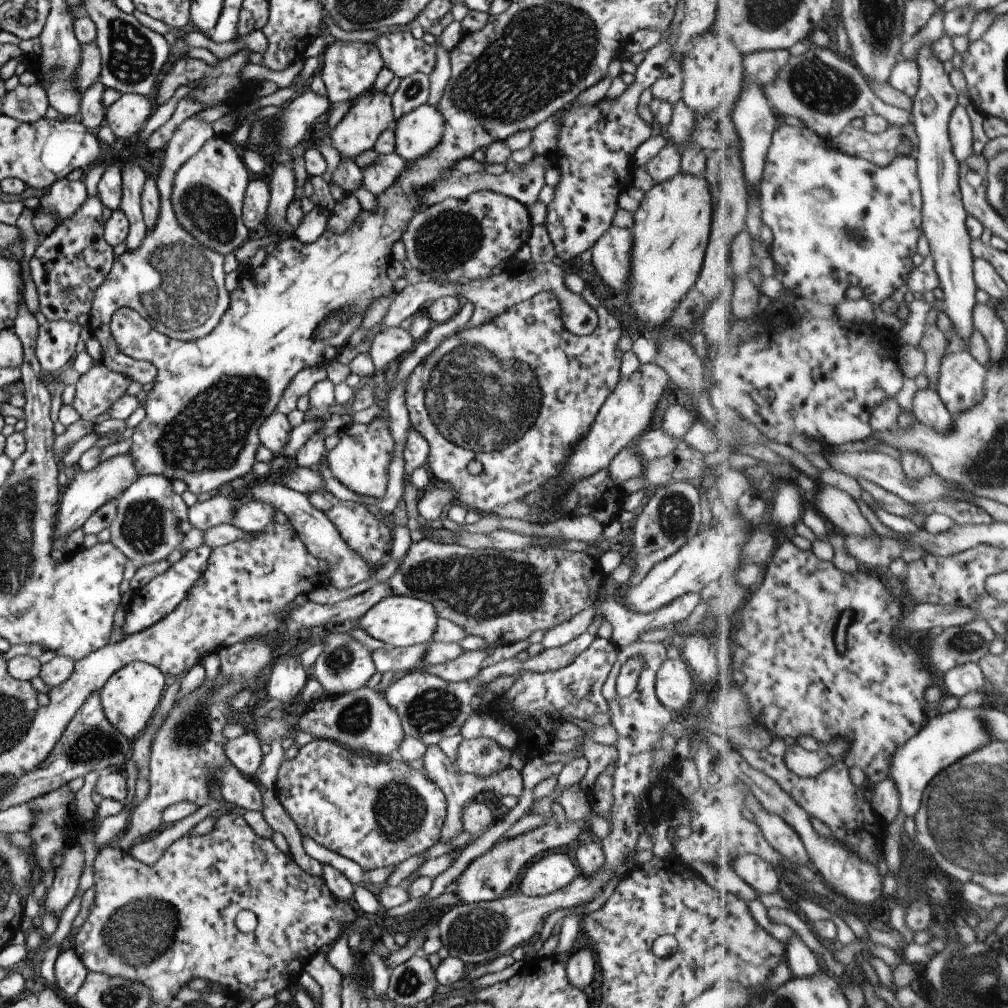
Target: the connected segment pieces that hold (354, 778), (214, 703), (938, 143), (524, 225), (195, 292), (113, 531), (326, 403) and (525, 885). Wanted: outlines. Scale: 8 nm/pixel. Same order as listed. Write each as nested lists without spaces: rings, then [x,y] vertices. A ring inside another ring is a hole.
[[[314,738],[293,759],[284,758],[274,788],[278,802],[302,836],[357,862],[366,871],[394,868],[438,843],[446,818],[446,796],[433,780],[399,757],[376,761],[326,738]]]
[[[247,640],[232,646],[219,648],[216,652],[220,658],[220,674],[218,674],[218,678],[210,680],[210,678],[206,677],[198,688],[184,696],[184,699],[180,700],[180,702],[175,703],[168,716],[166,716],[164,724],[156,732],[156,736],[152,740],[152,754],[150,754],[150,774],[148,774],[150,790],[148,790],[148,796],[140,804],[133,804],[128,825],[124,832],[113,841],[113,844],[124,851],[129,851],[133,846],[132,842],[136,838],[145,838],[146,834],[160,831],[160,826],[163,822],[162,814],[174,802],[194,802],[198,807],[207,804],[212,799],[210,796],[210,786],[212,784],[216,784],[220,788],[224,801],[231,802],[246,810],[262,810],[263,793],[260,791],[260,786],[246,778],[245,774],[242,774],[230,762],[226,752],[224,752],[224,746],[228,742],[228,739],[224,736],[224,728],[232,720],[232,710],[230,710],[228,700],[242,690],[254,692],[259,688],[258,678],[260,678],[260,674],[264,670],[268,670],[272,666],[272,662],[276,658],[274,652],[276,652],[276,648],[272,645],[270,646],[264,640]]]
[[[926,46],[918,54],[921,66],[921,87],[914,99],[913,123],[920,134],[919,160],[920,180],[924,192],[924,233],[930,238],[932,255],[936,258],[936,268],[942,280],[941,289],[946,294],[945,312],[954,323],[957,336],[966,342],[972,338],[976,323],[974,320],[976,292],[981,284],[975,278],[975,253],[973,238],[968,226],[969,212],[966,208],[960,184],[961,162],[954,154],[954,144],[950,134],[950,123],[957,106],[960,106],[960,92],[952,82],[952,74],[946,72],[932,50]]]
[[[480,190],[465,199],[446,198],[424,207],[406,226],[402,242],[406,259],[425,278],[450,284],[486,280],[500,262],[509,262],[528,244],[533,224],[529,209],[510,196]]]
[[[195,115],[186,118],[176,128],[172,140],[165,147],[164,161],[159,166],[156,179],[160,193],[160,214],[156,226],[147,230],[142,244],[134,252],[126,250],[115,258],[110,274],[100,283],[93,298],[87,327],[102,346],[101,364],[138,384],[156,381],[158,370],[152,362],[130,358],[119,350],[110,331],[111,316],[115,311],[130,307],[139,312],[154,330],[168,338],[190,341],[210,334],[228,310],[230,297],[224,286],[226,256],[202,246],[190,232],[186,232],[186,228],[180,226],[170,198],[174,176],[182,163],[194,156],[213,135],[212,123],[204,122]]]
[[[162,474],[138,476],[116,501],[116,516],[109,526],[110,541],[137,569],[167,560],[193,528],[182,496],[174,492],[172,481]]]
[[[326,378],[314,383],[309,390],[309,408],[306,410],[306,422],[320,422],[320,430],[326,424],[326,418],[332,416],[330,408],[336,405],[334,383]]]
[[[554,853],[546,854],[541,860],[536,860],[536,863],[529,864],[524,872],[524,877],[520,882],[520,892],[526,896],[544,896],[552,892],[556,892],[560,888],[564,888],[575,879],[579,874],[577,865],[574,865],[572,859],[567,854]]]

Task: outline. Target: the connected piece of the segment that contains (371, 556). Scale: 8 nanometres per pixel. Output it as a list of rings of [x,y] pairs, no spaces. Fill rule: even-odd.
[[[327,489],[308,494],[308,500],[316,510],[328,515],[334,526],[336,526],[336,530],[340,532],[340,536],[344,538],[344,542],[356,554],[360,554],[372,568],[379,568],[385,563],[391,550],[392,534],[386,524],[375,518],[368,508],[359,503],[340,500]]]

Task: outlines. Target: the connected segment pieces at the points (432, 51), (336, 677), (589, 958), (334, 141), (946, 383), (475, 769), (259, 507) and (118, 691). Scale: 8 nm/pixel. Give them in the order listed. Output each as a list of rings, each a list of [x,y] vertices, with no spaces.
[[[382,30],[382,34],[371,42],[378,48],[384,64],[398,78],[406,78],[414,72],[429,76],[437,62],[436,46],[416,39],[410,30]]]
[[[334,632],[328,634],[322,641],[324,648],[318,656],[314,666],[310,669],[309,675],[314,677],[320,686],[328,692],[328,695],[335,697],[348,691],[354,691],[370,680],[370,677],[377,671],[372,654],[365,644],[352,638],[348,633]]]
[[[586,945],[572,954],[566,964],[568,982],[574,988],[580,988],[585,992],[588,991],[590,984],[594,982],[594,974],[596,974],[596,960],[592,953],[593,948]]]
[[[372,86],[368,92],[362,92],[362,94],[352,102],[348,112],[333,128],[330,135],[331,146],[338,150],[340,156],[355,161],[362,152],[373,149],[380,134],[386,129],[392,128],[394,122],[395,118],[391,96],[386,94],[385,91],[377,92],[374,86]]]
[[[970,351],[945,356],[937,391],[954,417],[972,410],[986,398],[989,370]]]
[[[477,737],[463,739],[456,752],[455,766],[462,773],[490,776],[510,764],[513,750],[498,745],[492,739]]]
[[[251,500],[235,509],[234,518],[230,522],[236,528],[244,530],[244,532],[260,532],[260,530],[265,530],[268,524],[272,524],[272,521],[274,521],[274,514],[276,514],[274,509],[270,504]]]
[[[134,661],[115,672],[100,689],[102,710],[110,724],[128,740],[136,740],[149,726],[166,688],[166,677],[151,664]]]

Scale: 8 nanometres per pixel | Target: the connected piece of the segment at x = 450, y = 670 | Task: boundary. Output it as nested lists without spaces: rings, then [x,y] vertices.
[[[487,644],[487,648],[477,650],[463,650],[462,656],[446,662],[446,664],[427,664],[425,663],[420,669],[436,673],[440,678],[448,682],[471,681],[478,676],[482,668],[484,658],[491,654],[494,648]]]

